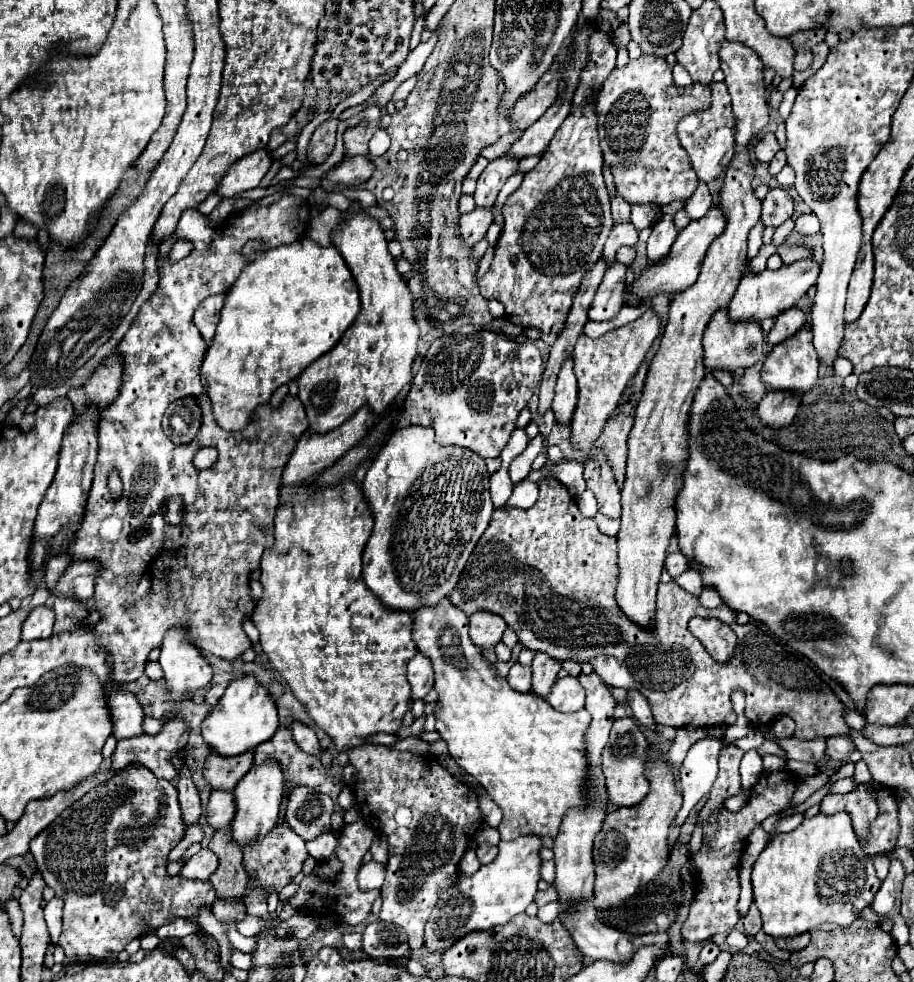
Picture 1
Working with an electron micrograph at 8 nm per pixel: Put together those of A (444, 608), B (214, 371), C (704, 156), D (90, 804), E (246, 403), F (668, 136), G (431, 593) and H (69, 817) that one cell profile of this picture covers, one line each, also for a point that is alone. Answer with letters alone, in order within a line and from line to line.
A
B E
C
D H
F
G

